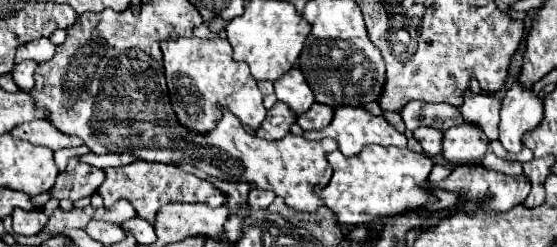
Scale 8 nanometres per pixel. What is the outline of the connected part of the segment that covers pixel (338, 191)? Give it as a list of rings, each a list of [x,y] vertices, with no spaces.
[[[369,145],[355,157],[345,157],[341,151],[333,151],[327,159],[333,167],[331,183],[324,188],[315,187],[314,191],[337,215],[339,225],[373,225],[383,217],[401,217],[411,209],[433,201],[433,193],[425,187],[425,183],[435,161],[425,153]]]

